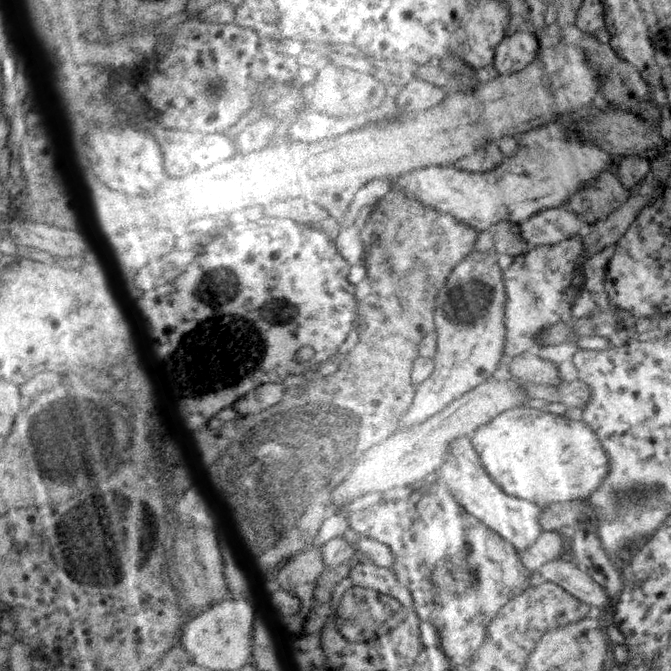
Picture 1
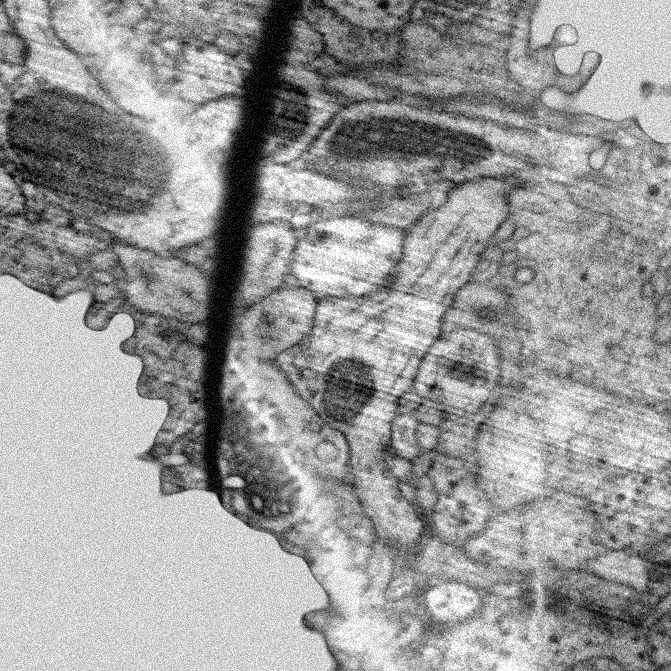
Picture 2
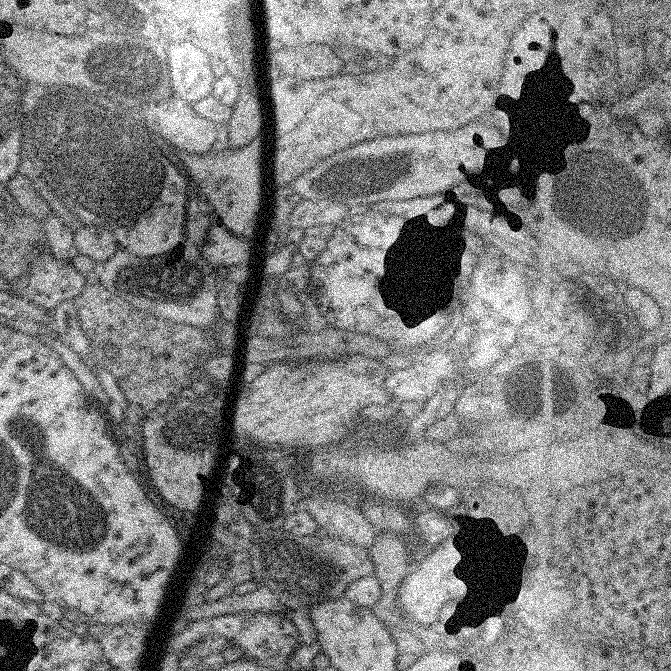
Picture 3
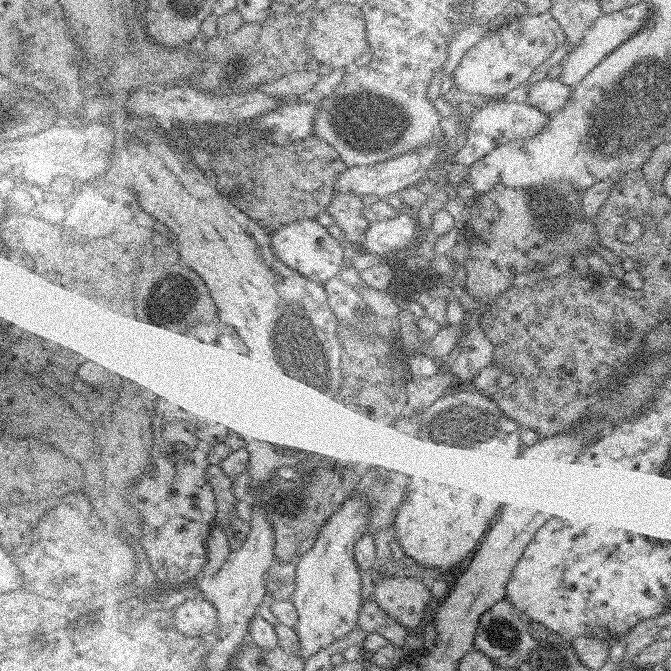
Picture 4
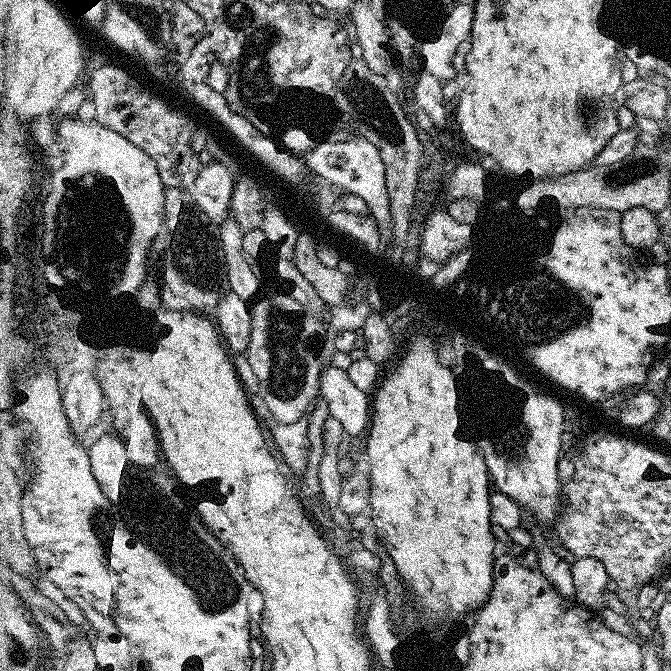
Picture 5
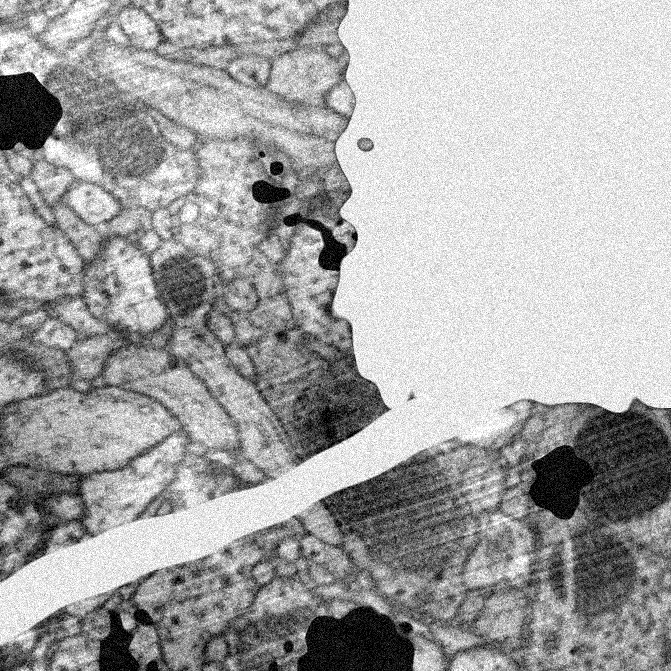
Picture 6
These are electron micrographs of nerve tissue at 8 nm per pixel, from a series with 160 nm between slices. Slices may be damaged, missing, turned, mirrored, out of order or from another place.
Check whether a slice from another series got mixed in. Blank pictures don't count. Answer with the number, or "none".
5

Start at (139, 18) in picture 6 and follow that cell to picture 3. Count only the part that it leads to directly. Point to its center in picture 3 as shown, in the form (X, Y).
(189, 67)

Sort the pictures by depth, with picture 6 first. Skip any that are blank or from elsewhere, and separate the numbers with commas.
6, 1, 3, 2, 4

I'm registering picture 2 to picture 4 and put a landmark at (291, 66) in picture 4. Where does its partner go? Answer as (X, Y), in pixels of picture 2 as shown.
(342, 59)

